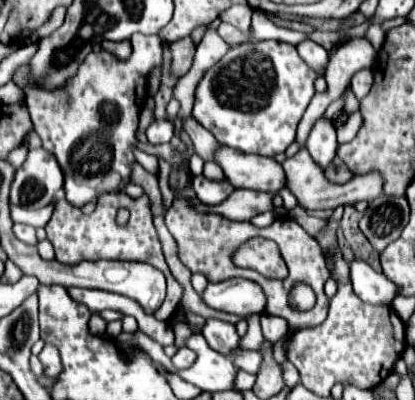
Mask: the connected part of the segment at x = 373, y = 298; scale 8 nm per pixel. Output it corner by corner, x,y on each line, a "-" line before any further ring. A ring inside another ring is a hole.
356,258
350,262
350,276
354,292
368,304
392,304
392,300
398,296
398,286
382,272
372,270
364,260

